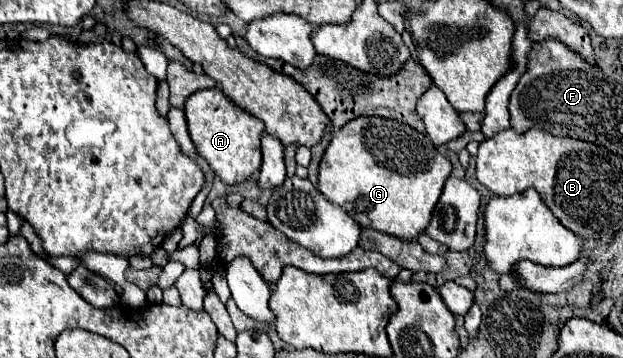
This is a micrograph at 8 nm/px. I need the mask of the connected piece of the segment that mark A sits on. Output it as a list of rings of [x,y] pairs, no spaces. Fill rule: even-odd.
[[[218,87],[192,93],[186,101],[184,113],[198,155],[202,155],[208,161],[208,165],[226,185],[242,183],[254,171],[260,169],[262,163],[260,135],[264,131],[264,123],[250,115],[248,111],[244,111],[242,107],[234,105]]]

